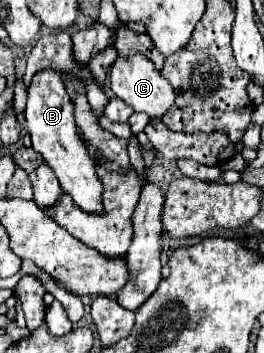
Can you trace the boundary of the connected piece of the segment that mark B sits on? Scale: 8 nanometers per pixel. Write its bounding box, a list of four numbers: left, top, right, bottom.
[27,70,103,214]

